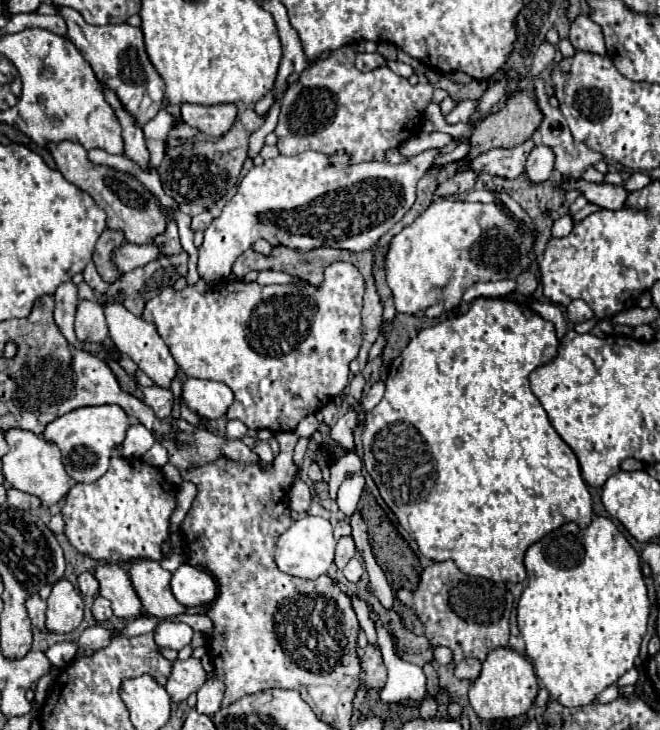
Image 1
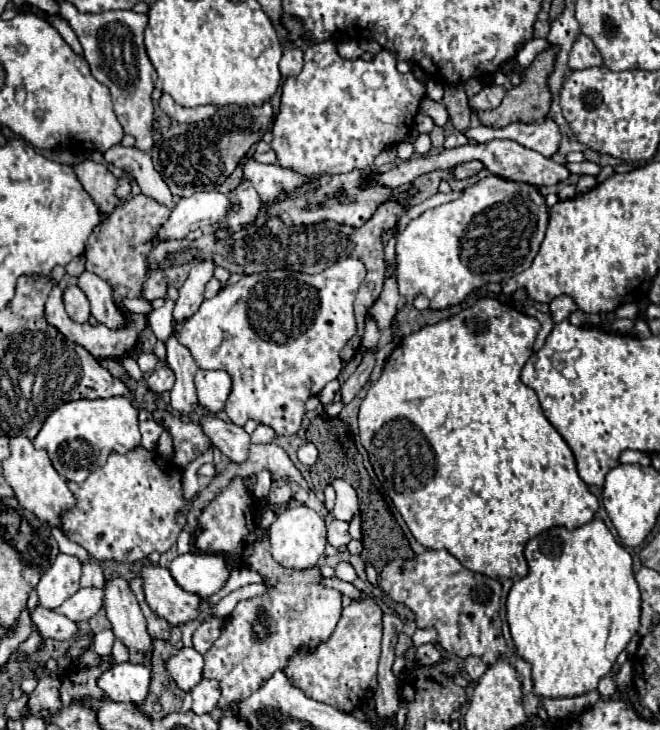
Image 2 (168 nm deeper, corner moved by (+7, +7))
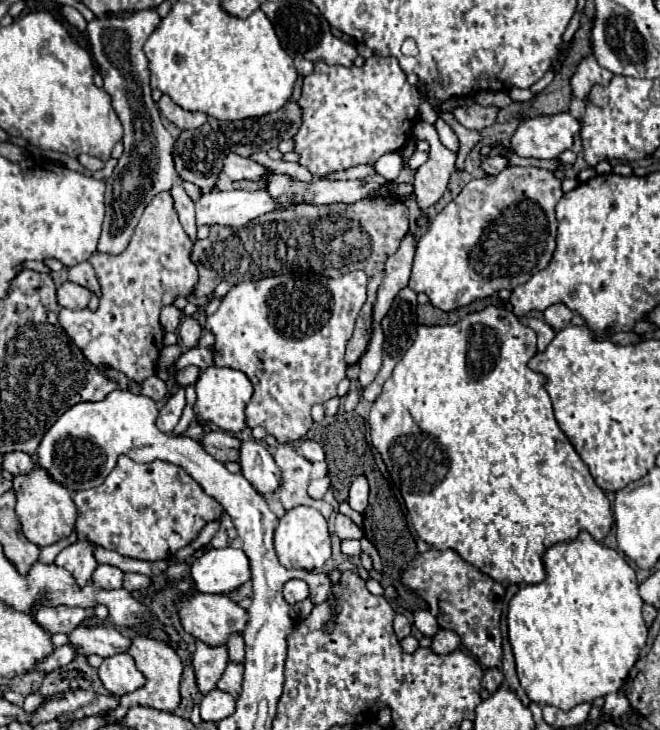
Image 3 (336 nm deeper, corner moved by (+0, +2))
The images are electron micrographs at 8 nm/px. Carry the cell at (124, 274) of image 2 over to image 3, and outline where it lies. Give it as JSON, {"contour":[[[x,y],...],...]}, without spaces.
{"contour":[[[169,192],[157,194],[149,206],[145,208],[135,234],[129,242],[129,248],[119,256],[109,254],[93,254],[91,266],[97,272],[99,286],[103,288],[103,304],[93,312],[89,308],[83,310],[69,310],[61,308],[59,322],[73,340],[73,344],[85,354],[85,358],[95,366],[111,366],[119,372],[123,372],[127,378],[141,384],[145,378],[155,374],[155,360],[159,358],[159,352],[163,348],[163,328],[159,324],[159,312],[163,306],[173,304],[177,296],[189,296],[199,280],[197,266],[191,260],[191,248],[193,242],[187,238],[183,226],[179,224],[173,200]]]}

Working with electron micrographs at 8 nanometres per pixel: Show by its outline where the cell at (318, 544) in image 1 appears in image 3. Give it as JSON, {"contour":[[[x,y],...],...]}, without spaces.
{"contour":[[[297,506],[285,512],[283,518],[279,518],[279,524],[275,528],[275,552],[279,556],[279,562],[285,568],[301,568],[301,570],[319,570],[325,566],[325,562],[331,558],[331,538],[329,538],[329,524],[323,518],[323,514],[309,506]]]}

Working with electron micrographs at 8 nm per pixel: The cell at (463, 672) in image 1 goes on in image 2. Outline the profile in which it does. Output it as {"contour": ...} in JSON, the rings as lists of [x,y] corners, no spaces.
{"contour":[[[470,655],[468,659],[464,659],[464,671],[470,675],[472,681],[478,681],[482,677],[482,673],[486,671],[486,663],[482,663],[480,659],[476,659],[474,655]]]}

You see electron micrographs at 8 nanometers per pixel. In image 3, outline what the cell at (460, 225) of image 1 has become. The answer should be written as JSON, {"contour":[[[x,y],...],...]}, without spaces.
{"contour":[[[509,166],[497,176],[471,180],[461,194],[435,216],[429,230],[419,238],[409,288],[425,292],[433,306],[449,312],[473,300],[493,296],[503,288],[513,290],[525,284],[537,268],[543,270],[553,258],[557,236],[555,204],[561,196],[561,180],[555,178],[551,170],[535,166]]]}

